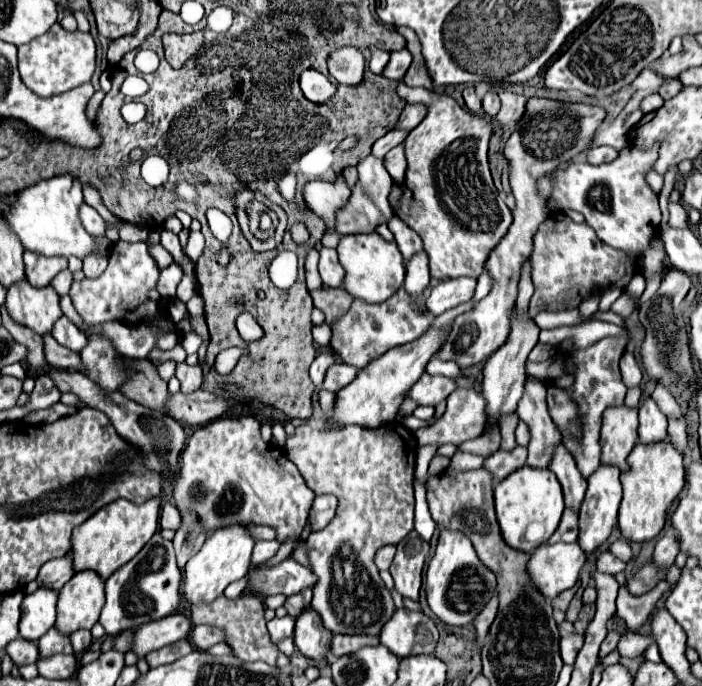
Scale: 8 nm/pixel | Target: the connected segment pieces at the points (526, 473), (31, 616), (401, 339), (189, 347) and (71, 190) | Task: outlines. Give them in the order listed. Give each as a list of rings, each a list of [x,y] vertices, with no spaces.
[[[528,465],[510,473],[502,483],[498,483],[494,487],[494,499],[504,541],[512,549],[524,553],[534,551],[538,545],[546,543],[548,537],[552,537],[564,511],[564,497],[556,475],[548,469],[532,469]]]
[[[38,589],[26,595],[22,601],[20,637],[28,641],[38,641],[56,621],[56,601],[58,593],[52,589]]]
[[[400,289],[392,295],[392,299],[384,301],[384,305],[364,305],[364,301],[354,301],[352,307],[332,323],[330,347],[342,357],[344,363],[362,369],[388,349],[410,343],[424,335],[424,331],[430,327],[430,319],[424,311],[412,309],[412,301],[408,301],[406,295],[408,293]]]
[[[184,333],[182,335],[182,339],[180,339],[180,345],[184,347],[184,351],[190,355],[190,353],[196,353],[198,351],[198,347],[200,347],[200,343],[202,343],[202,339],[196,335],[196,333]]]
[[[66,173],[58,177],[44,179],[24,191],[18,193],[18,199],[12,203],[10,211],[4,215],[10,229],[20,237],[24,249],[36,251],[46,257],[62,255],[62,257],[78,257],[84,259],[92,253],[110,255],[110,241],[108,237],[92,237],[84,231],[84,227],[78,221],[78,209],[84,203],[82,197],[82,183],[78,177]]]

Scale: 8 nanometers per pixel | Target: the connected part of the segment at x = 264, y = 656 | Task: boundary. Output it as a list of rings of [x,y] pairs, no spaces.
[[[250,591],[242,593],[238,599],[218,597],[212,605],[194,605],[192,607],[192,623],[194,625],[216,625],[226,631],[226,643],[234,649],[234,655],[242,661],[264,661],[268,665],[276,665],[278,647],[272,645],[266,619],[264,619],[264,599]]]

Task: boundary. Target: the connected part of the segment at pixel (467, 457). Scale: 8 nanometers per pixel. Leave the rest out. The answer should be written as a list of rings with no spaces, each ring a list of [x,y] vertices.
[[[456,451],[452,457],[452,469],[454,471],[468,471],[468,469],[478,469],[482,467],[484,457],[474,457],[474,453],[464,453],[464,451]]]

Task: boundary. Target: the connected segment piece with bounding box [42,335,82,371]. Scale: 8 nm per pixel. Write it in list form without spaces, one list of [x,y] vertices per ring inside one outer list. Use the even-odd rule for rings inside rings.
[[[52,335],[42,337],[42,339],[44,339],[44,357],[46,357],[50,367],[56,367],[56,369],[76,369],[76,371],[82,369],[78,353],[58,345],[58,341]]]

